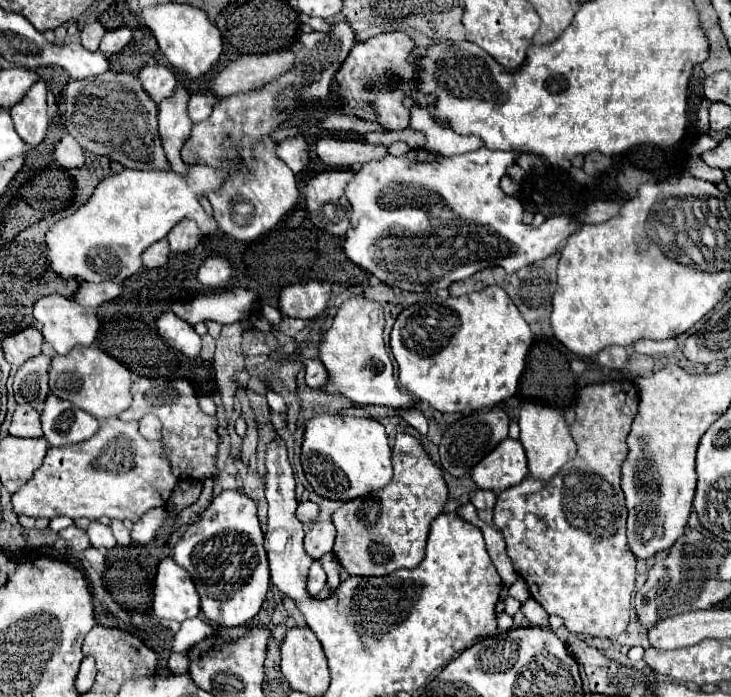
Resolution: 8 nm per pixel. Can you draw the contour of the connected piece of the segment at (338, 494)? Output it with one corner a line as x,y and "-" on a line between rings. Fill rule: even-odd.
324,414
306,422
302,466
306,480
318,496
348,502
388,486
392,480
392,450
384,426
374,418

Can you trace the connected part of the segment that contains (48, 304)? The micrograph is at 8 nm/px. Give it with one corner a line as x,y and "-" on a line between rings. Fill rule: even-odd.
60,294
40,298
34,304
34,318
42,324
44,340
50,342
58,354
68,354
74,346
92,346
100,328
100,320
92,308
84,308
78,302

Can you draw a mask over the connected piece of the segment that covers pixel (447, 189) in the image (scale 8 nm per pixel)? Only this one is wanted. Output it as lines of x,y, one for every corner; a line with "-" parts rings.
418,148
402,158
386,156
380,162
364,164
356,172
354,182
346,188
346,196
354,210
352,226
344,238
346,256
388,286
424,292
448,288
452,282
470,278
488,266
502,266
512,274
522,266
556,254
566,238
576,232
578,222
574,216
562,214
548,218
540,226
524,224
522,202
506,196
500,186
506,168
514,164
521,153
480,148
462,156
446,158

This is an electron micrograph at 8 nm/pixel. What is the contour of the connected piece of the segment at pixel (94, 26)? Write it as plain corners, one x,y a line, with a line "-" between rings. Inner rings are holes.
92,22
92,24
86,24
80,32
80,39
82,46
90,52
96,52
98,50
98,44
100,44
100,38
104,36
104,28
100,22

